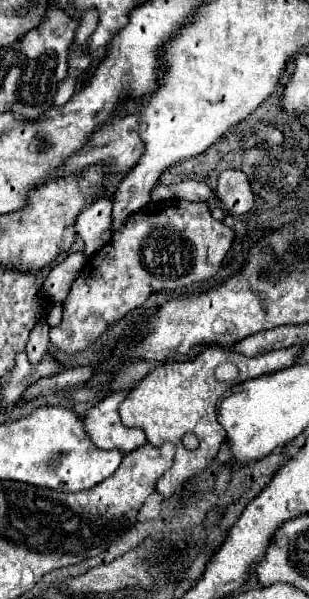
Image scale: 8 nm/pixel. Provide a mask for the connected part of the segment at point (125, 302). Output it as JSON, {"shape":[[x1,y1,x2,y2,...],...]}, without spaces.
{"shape":[[152,202,150,214,130,216,122,230,96,252,88,266,84,266,62,302,60,324,50,328,50,342,66,354,86,350,106,332,108,326,140,308,150,294,176,290,212,278,222,266,232,242,234,230,224,222,214,220,206,202]]}

